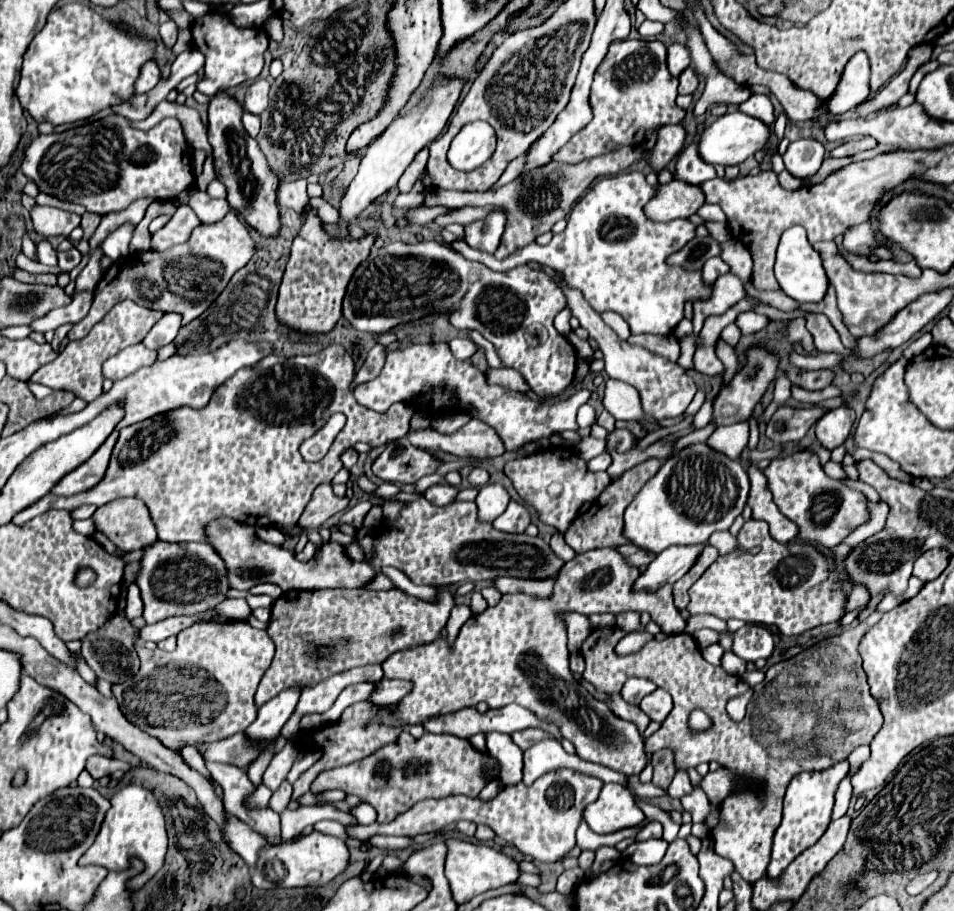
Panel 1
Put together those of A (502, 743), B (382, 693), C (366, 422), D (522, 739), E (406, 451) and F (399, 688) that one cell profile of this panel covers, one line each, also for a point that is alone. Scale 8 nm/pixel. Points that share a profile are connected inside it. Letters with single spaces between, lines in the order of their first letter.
A
B F
C
D
E

